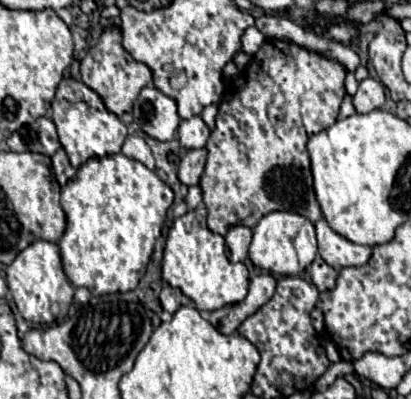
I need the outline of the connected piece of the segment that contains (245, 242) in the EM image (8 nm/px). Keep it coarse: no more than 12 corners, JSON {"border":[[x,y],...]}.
{"border":[[234,226],[226,234],[230,262],[244,262],[252,242],[248,226]]}

